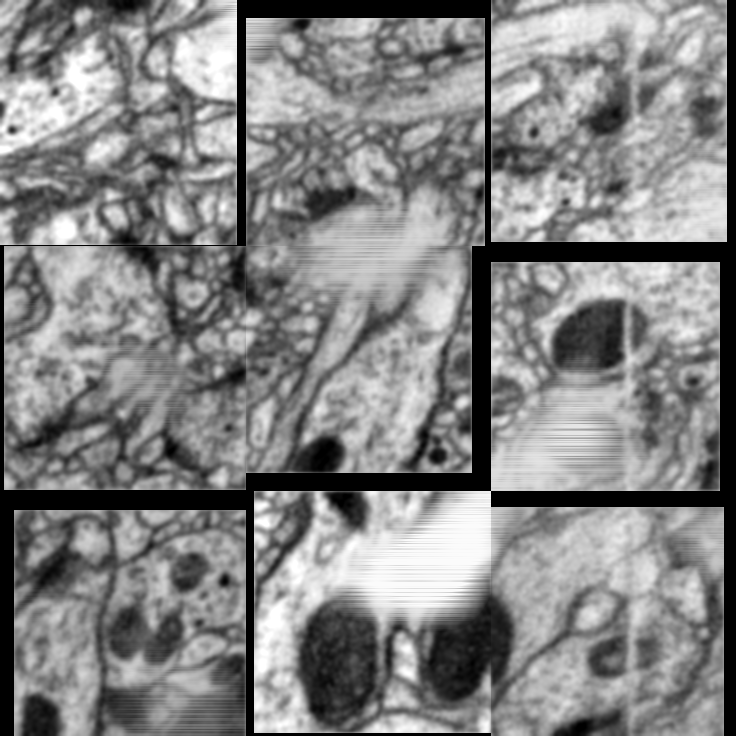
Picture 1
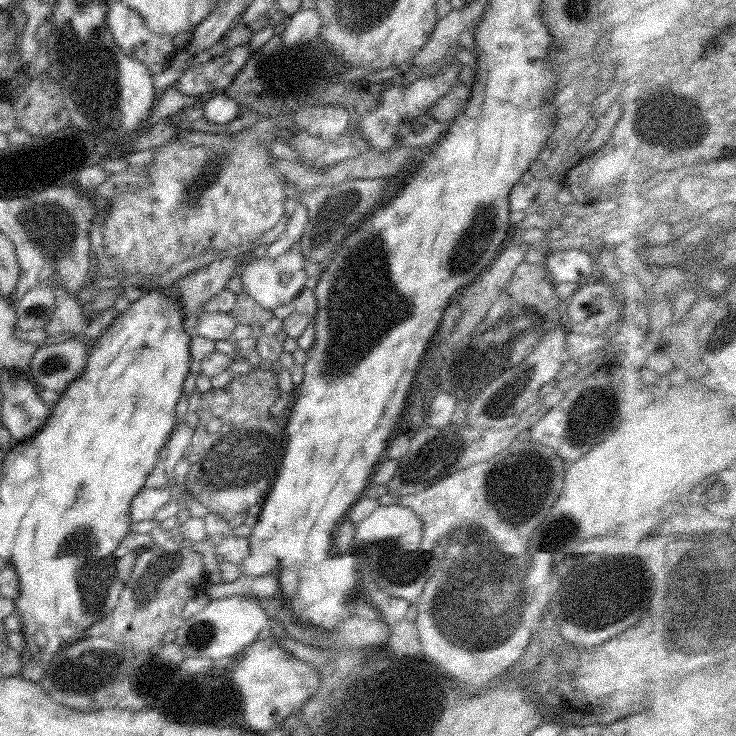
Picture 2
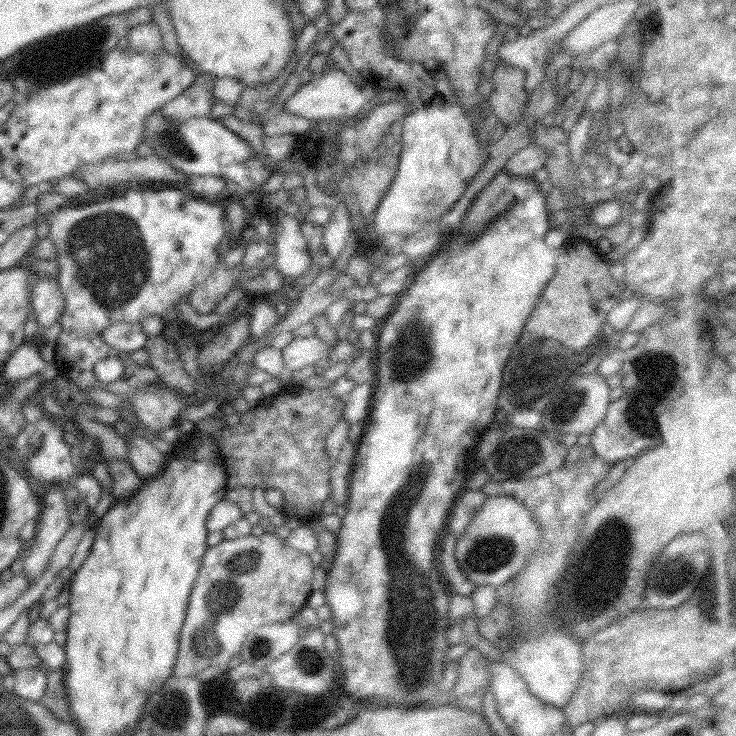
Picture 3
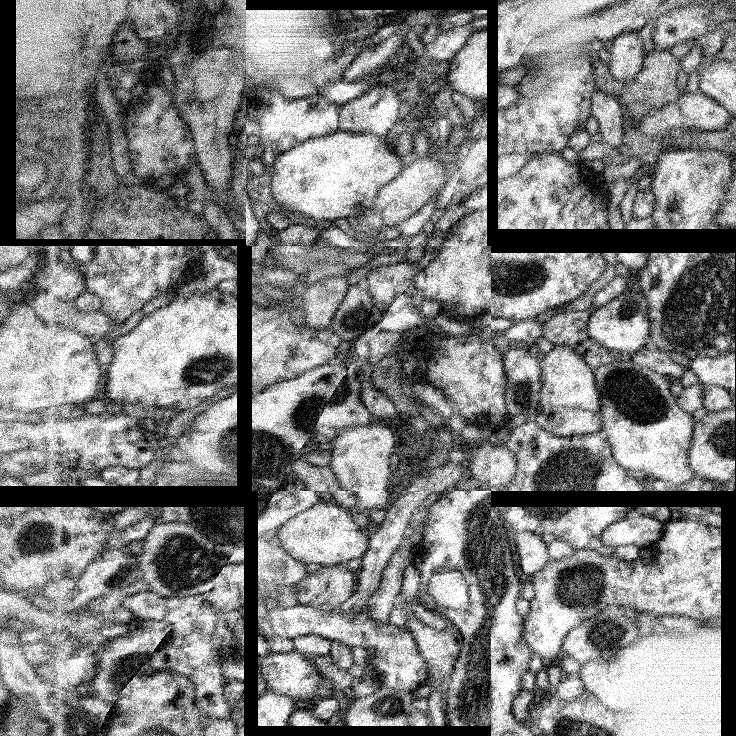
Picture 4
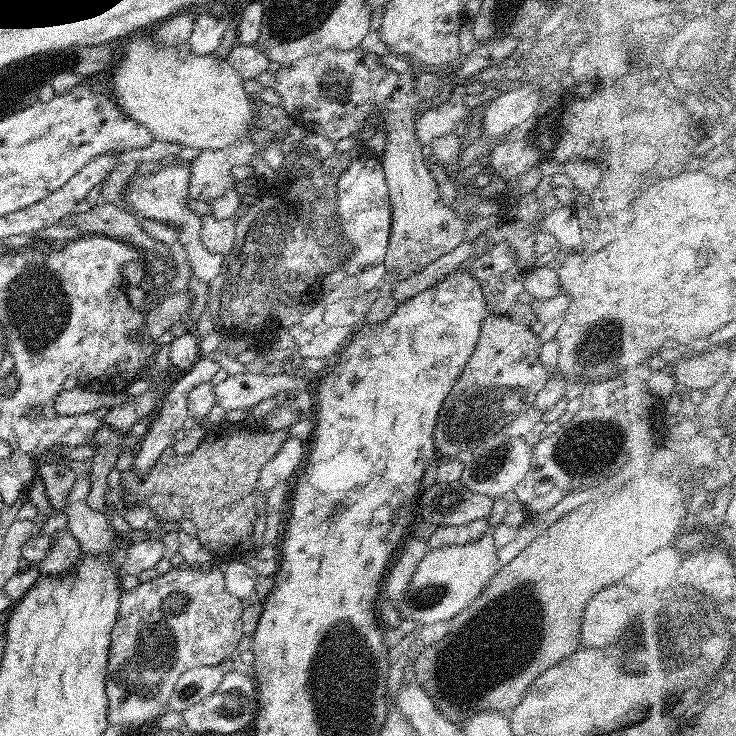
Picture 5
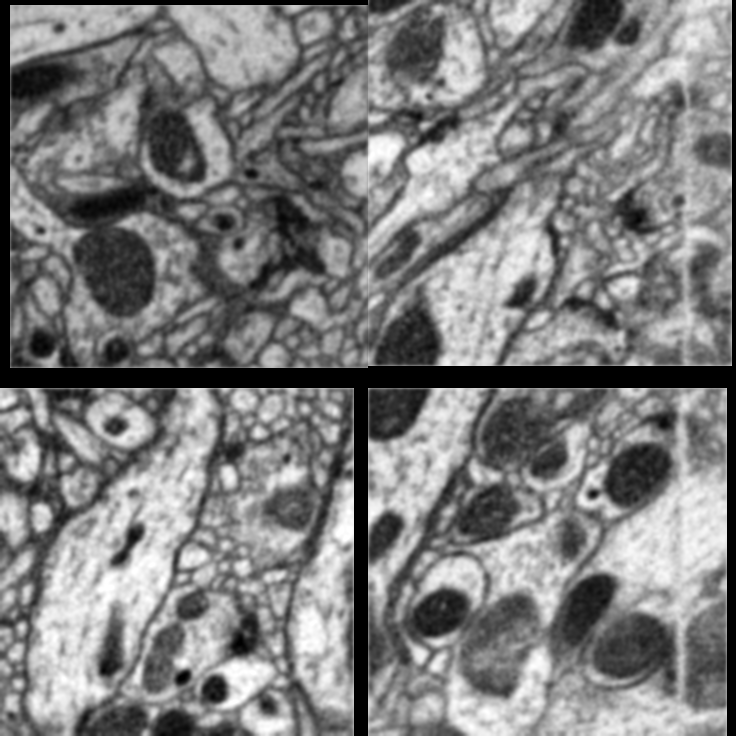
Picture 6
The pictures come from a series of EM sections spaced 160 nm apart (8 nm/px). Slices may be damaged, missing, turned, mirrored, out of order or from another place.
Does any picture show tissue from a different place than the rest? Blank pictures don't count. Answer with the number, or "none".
4

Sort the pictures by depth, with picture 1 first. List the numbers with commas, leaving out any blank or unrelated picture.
1, 5, 3, 6, 2

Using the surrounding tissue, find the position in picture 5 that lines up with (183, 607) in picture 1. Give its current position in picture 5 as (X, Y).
(175, 642)

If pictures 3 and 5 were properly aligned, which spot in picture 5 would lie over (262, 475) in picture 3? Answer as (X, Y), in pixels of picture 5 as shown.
(190, 519)

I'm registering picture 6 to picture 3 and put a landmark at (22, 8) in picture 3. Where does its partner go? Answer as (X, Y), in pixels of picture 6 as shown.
(46, 19)

